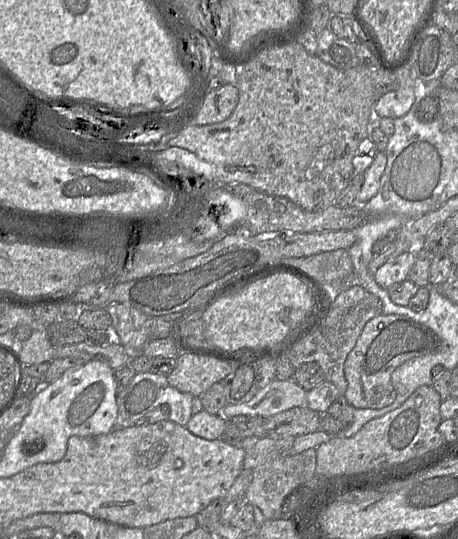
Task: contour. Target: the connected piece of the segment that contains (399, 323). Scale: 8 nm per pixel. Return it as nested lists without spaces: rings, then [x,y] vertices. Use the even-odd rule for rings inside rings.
[[[380,314],[366,323],[355,346],[349,352],[345,364],[344,375],[347,389],[344,397],[354,408],[381,409],[393,403],[396,390],[391,383],[392,372],[405,361],[436,352],[440,346],[439,336],[429,327],[418,323],[407,316],[396,314]]]

